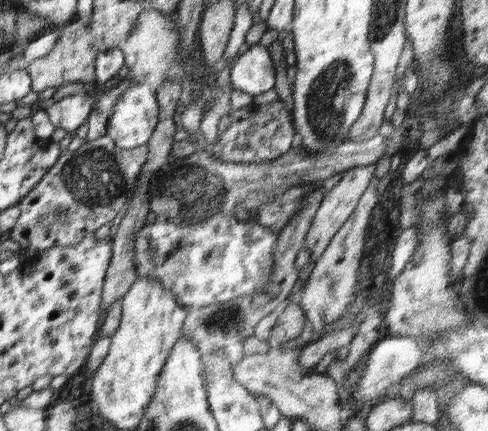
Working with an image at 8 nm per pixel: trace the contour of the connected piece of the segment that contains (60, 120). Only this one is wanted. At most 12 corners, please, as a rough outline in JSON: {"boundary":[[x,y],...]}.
{"boundary":[[86,92],[44,108],[54,129],[75,133],[96,98]]}

